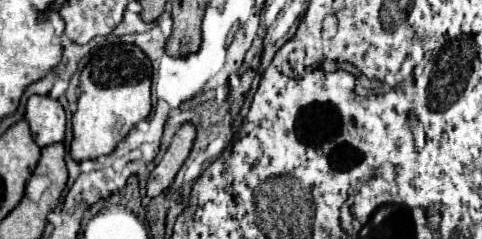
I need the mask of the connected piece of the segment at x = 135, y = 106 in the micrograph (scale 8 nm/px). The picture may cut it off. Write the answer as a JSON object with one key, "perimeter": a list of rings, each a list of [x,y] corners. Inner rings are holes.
{"perimeter":[[[110,44],[92,50],[88,64],[84,66],[80,74],[80,96],[78,96],[78,108],[72,114],[72,144],[70,144],[70,156],[76,162],[82,160],[94,160],[104,154],[110,154],[118,140],[122,140],[140,120],[144,120],[150,114],[150,74],[152,64],[146,58],[146,54],[132,44]]]}

